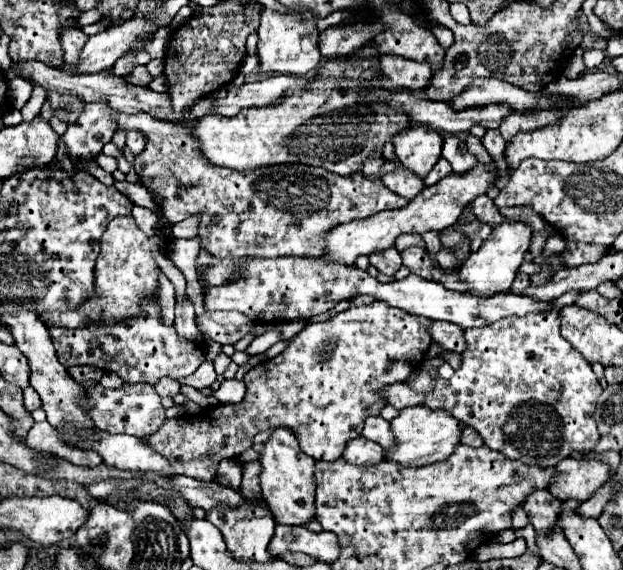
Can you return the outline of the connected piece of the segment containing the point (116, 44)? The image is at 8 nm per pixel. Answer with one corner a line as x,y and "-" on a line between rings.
133,17
119,25
113,25
103,33
89,37
89,41
81,51
79,65
69,67
65,63
63,71
95,73
95,71
111,69
117,59
139,51
145,45
145,37
149,39
159,27
161,25
157,21
145,17

